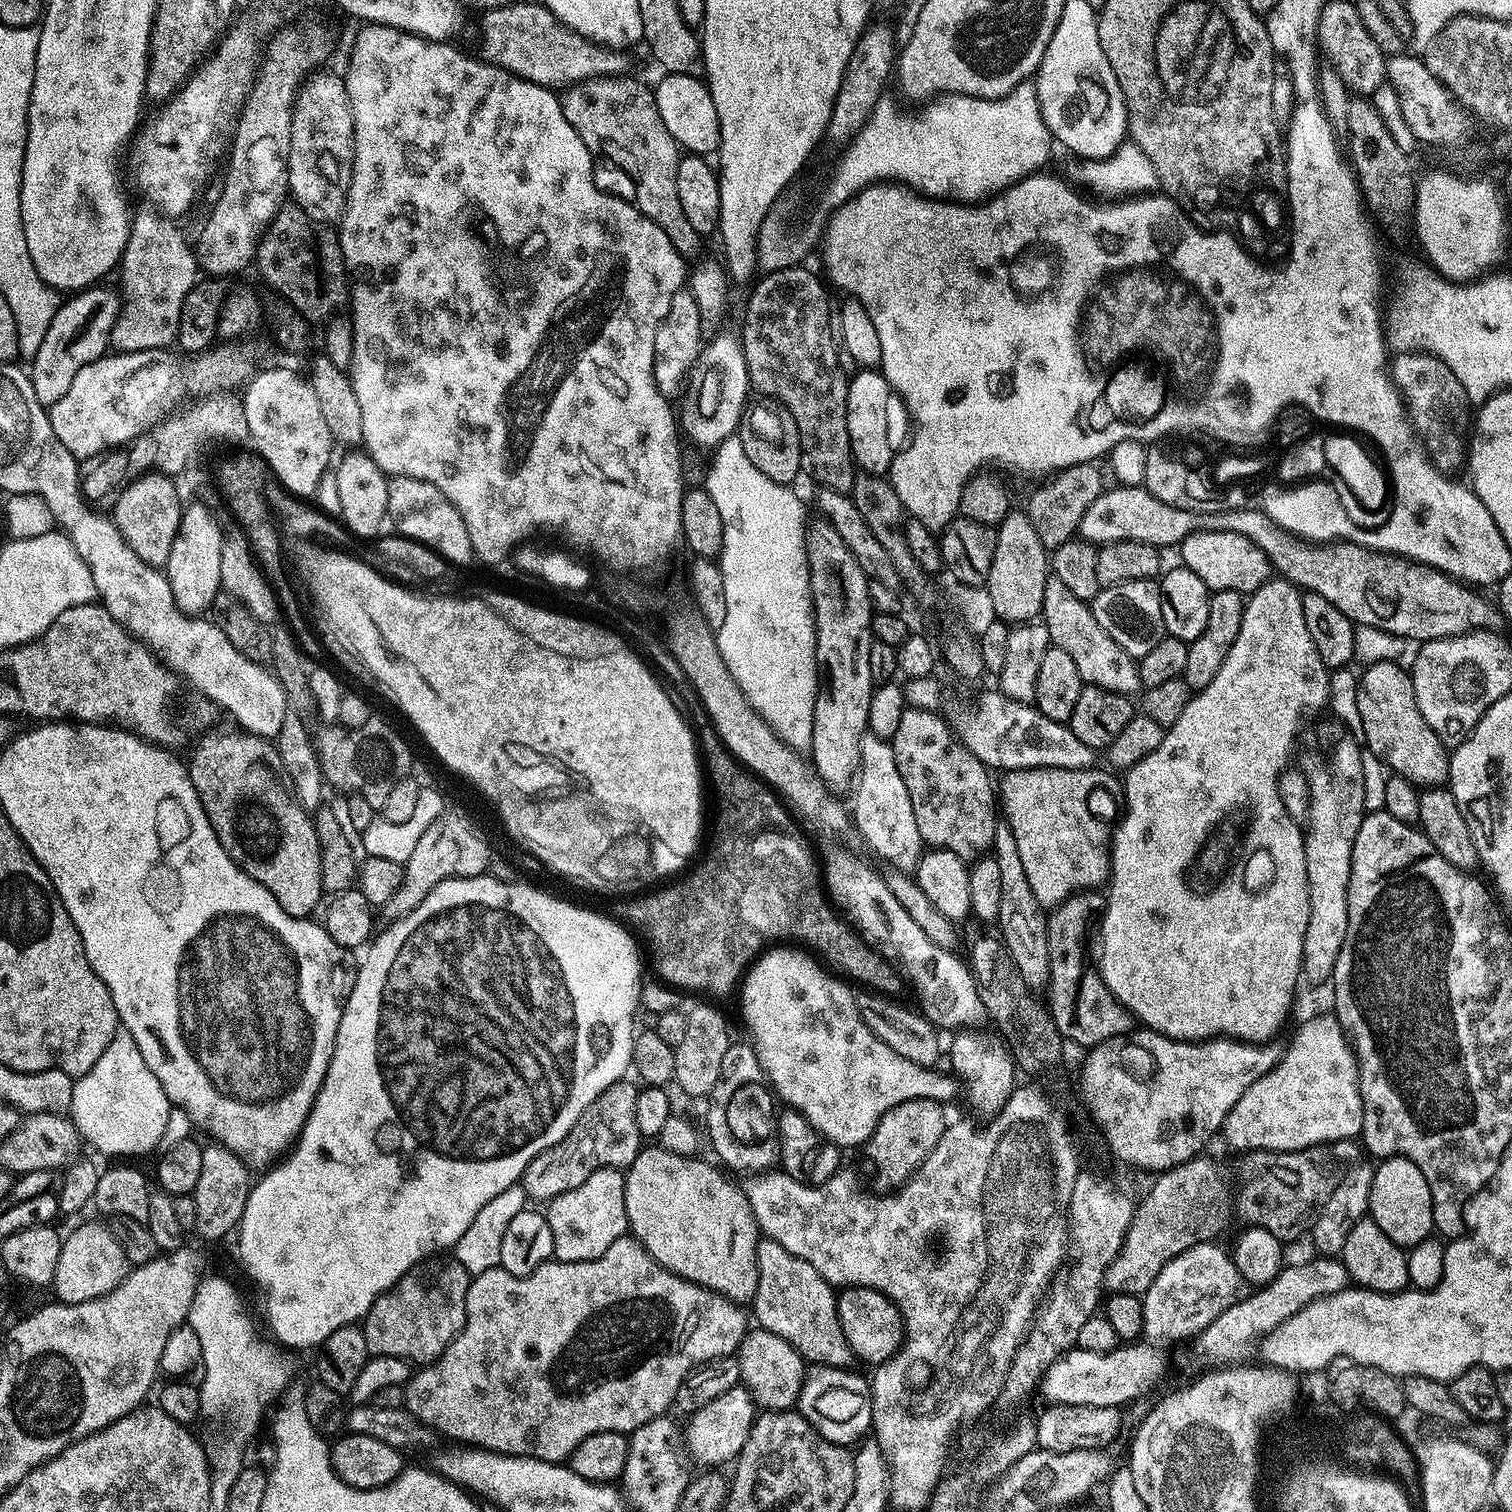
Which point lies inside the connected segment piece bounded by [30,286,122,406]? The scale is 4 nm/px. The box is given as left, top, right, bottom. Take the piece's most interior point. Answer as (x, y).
(82, 325)

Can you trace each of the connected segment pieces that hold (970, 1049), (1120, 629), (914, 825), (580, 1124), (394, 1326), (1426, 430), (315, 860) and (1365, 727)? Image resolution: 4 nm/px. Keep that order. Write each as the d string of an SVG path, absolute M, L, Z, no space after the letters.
M972 1026L957 1031L953 1035L956 1037L953 1038L952 1045L947 1045L946 1051L951 1057L955 1075L962 1078L967 1087L968 1084L970 1086L969 1102L980 1112L994 1114L1010 1098L1013 1088L1017 1087L1018 1069L1007 1044L997 1033L979 1032L977 1028Z
M1135 580L1134 582L1118 582L1109 588L1101 588L1098 595L1090 601L1094 618L1098 618L1098 626L1126 650L1133 658L1141 658L1162 642L1166 633L1162 622L1162 598L1160 585L1156 580Z
M866 734L862 738L860 743L860 766L858 769L858 779L854 784L854 793L856 792L856 797L853 798L852 804L850 800L850 815L854 821L855 831L860 831L860 836L881 856L884 860L889 860L891 867L896 870L912 870L915 869L917 862L920 860L922 855L922 841L920 835L918 834L918 822L914 822L914 806L910 806L910 794L906 794L906 782L902 782L902 774L898 774L898 762L894 762L894 750L892 749L891 743L887 740L873 735Z
M631 1079L619 1080L611 1084L601 1096L594 1098L590 1106L574 1122L570 1134L562 1138L562 1142L554 1142L542 1154L538 1154L526 1166L522 1177L522 1187L525 1197L541 1202L558 1198L558 1194L566 1194L566 1190L574 1190L574 1186L582 1186L590 1174L599 1168L627 1169L629 1164L640 1153L642 1137L635 1121L635 1100L637 1086L631 1084Z
M437 1254L421 1260L393 1288L382 1293L364 1315L362 1327L369 1356L400 1358L413 1366L436 1363L466 1322L466 1290L469 1279L466 1266L462 1266L455 1255Z
M1405 352L1391 361L1392 379L1396 381L1404 403L1408 406L1412 423L1436 467L1445 474L1452 474L1466 460L1466 445L1470 440L1470 405L1462 382L1450 374L1441 360L1419 352Z
M243 730L235 731L212 732L209 736L202 737L200 740L200 749L193 754L192 761L187 761L188 777L191 778L194 790L198 794L198 802L202 802L202 810L206 814L206 818L218 838L218 842L222 842L222 850L226 850L226 854L230 854L232 861L243 872L250 874L250 878L254 878L254 882L266 886L266 890L270 890L270 894L274 894L278 906L282 906L282 910L286 910L286 914L301 918L311 917L316 904L322 900L322 889L320 886L320 847L318 846L318 838L316 837L315 823L300 808L291 793L286 783L286 777L280 767L280 756L276 753L275 743L271 739L263 736L254 736Z
M1383 660L1377 664L1369 664L1360 676L1360 685L1356 688L1356 716L1360 719L1360 728L1364 731L1363 743L1391 770L1395 775L1406 778L1417 786L1440 786L1448 778L1449 749L1430 730L1426 718L1422 718L1422 710L1418 710L1418 702L1414 698L1414 686L1407 667L1394 660Z

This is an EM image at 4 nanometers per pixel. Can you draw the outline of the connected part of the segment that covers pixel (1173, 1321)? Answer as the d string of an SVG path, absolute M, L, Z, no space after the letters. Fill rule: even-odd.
M1209 1242L1190 1246L1178 1258L1166 1262L1142 1296L1143 1318L1141 1335L1149 1345L1168 1344L1171 1340L1191 1341L1200 1335L1222 1310L1241 1299L1246 1282L1230 1259L1229 1253L1219 1248L1219 1243Z

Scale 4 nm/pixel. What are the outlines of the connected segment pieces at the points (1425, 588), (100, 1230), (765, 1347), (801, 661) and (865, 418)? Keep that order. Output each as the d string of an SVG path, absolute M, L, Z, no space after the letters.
M1112 486L1101 492L1090 510L1082 514L1078 536L1097 546L1129 540L1167 550L1171 544L1172 547L1179 546L1194 532L1233 532L1250 538L1254 546L1261 548L1268 563L1283 579L1301 590L1322 594L1322 598L1334 602L1334 606L1357 626L1374 626L1415 642L1505 627L1504 615L1489 597L1487 600L1479 596L1475 587L1454 580L1436 568L1373 552L1351 542L1330 542L1325 546L1301 542L1280 531L1262 510L1248 507L1225 508L1222 512L1191 512L1158 502L1142 486Z
M80 1224L69 1236L63 1237L58 1254L58 1270L54 1270L51 1287L56 1288L55 1299L62 1304L90 1302L106 1295L121 1284L130 1271L130 1265L118 1238L111 1227L104 1224Z
M761 1328L746 1332L738 1349L743 1385L753 1396L757 1407L765 1411L781 1412L793 1409L800 1399L807 1376L806 1362L785 1339Z
M739 435L727 436L711 456L712 465L702 487L714 498L722 516L723 537L718 563L726 585L726 622L722 622L716 632L718 650L756 713L792 748L811 749L818 665L816 619L812 613L808 555L804 546L804 504L796 497L795 487L770 482L770 478L750 462Z
M860 370L848 382L846 394L846 426L850 430L850 450L859 471L872 476L887 477L892 471L892 459L896 457L897 445L892 445L892 418L890 408L894 393L883 371Z

